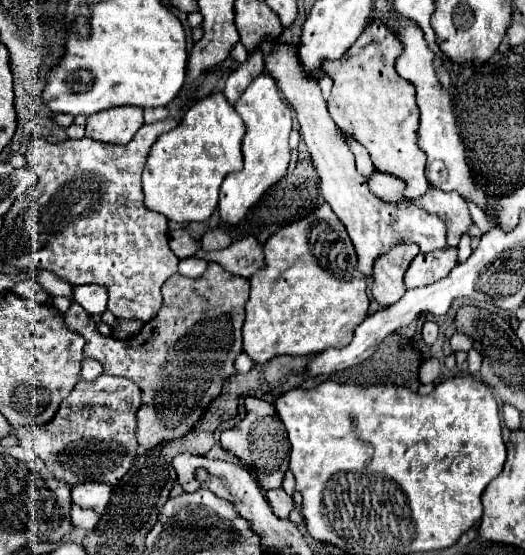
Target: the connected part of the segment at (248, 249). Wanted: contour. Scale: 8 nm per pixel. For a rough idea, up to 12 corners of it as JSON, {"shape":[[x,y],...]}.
{"shape":[[255,236],[235,240],[221,252],[199,249],[193,257],[217,262],[227,272],[249,278],[263,266]]}

